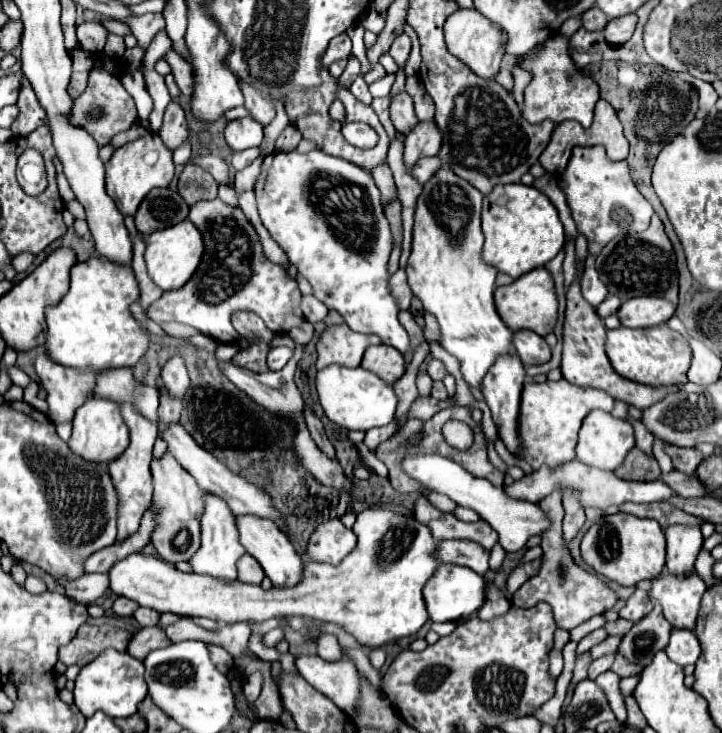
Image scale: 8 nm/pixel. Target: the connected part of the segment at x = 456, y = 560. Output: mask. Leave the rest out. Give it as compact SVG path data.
M439 540L435 548L435 558L439 562L467 566L477 574L485 574L489 570L489 552L475 542L465 540Z

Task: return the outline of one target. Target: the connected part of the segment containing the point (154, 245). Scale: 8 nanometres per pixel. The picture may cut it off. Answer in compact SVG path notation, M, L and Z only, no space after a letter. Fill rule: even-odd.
M191 220L179 222L175 226L169 226L165 230L147 236L147 250L145 250L147 272L161 290L177 290L185 286L185 282L195 274L201 256L203 256L203 236Z

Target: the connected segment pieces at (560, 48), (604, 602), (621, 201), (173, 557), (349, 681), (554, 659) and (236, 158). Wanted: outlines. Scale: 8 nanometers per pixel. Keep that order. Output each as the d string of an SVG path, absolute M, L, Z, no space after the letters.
M563 34L549 36L545 42L537 44L533 54L523 56L523 68L531 72L531 82L525 88L523 118L531 124L553 120L577 120L581 126L589 128L593 122L593 106L599 100L599 86L585 74L577 70L569 54L569 38Z
M555 490L553 494L549 494L547 498L543 498L539 502L539 508L545 512L545 516L549 518L551 526L549 530L545 530L541 534L541 548L543 548L543 566L539 570L537 576L529 578L515 594L513 594L513 604L521 606L521 608L531 608L537 602L547 602L553 608L555 614L555 622L557 628L563 630L573 630L575 626L579 626L581 622L589 620L595 614L603 614L607 610L613 608L613 604L617 602L617 596L611 588L605 586L605 582L591 570L585 570L581 566L577 566L563 542L561 536L561 520L563 520L563 504L561 504L561 490Z
M575 146L569 164L565 172L559 174L557 182L565 192L579 234L587 238L589 254L597 256L601 248L621 232L643 232L649 228L653 206L633 184L627 162L609 160L603 146Z
M165 452L157 460L151 460L151 474L155 486L153 506L157 506L159 510L157 530L153 532L155 550L169 564L175 564L179 560L191 560L191 556L201 546L201 516L205 510L203 504L205 492L197 486L193 476L169 452Z
M317 655L301 656L296 658L295 665L315 690L353 716L359 704L359 672L351 660L343 658L339 662L327 663Z
M551 650L551 654L549 654L549 672L551 672L551 676L557 678L561 674L561 670L563 670L563 656L561 656L559 650Z
M247 148L247 150L243 150L243 152L233 152L231 164L233 164L235 170L243 170L243 168L249 166L257 156L259 156L259 148Z

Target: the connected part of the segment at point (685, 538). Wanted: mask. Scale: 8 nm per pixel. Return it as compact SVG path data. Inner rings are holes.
M671 526L667 536L667 570L685 578L695 574L695 560L703 546L703 536L697 526Z

